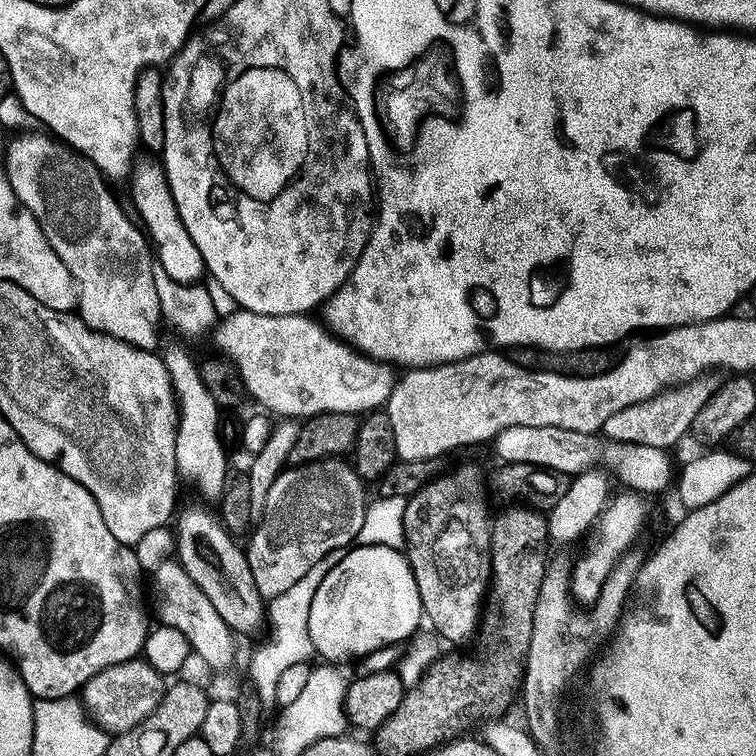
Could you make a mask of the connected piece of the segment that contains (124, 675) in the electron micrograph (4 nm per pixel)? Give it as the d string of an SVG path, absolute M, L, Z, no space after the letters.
M137 658L94 674L94 678L84 683L82 703L93 724L106 733L119 734L139 728L140 723L159 706L165 687L165 677L147 660Z

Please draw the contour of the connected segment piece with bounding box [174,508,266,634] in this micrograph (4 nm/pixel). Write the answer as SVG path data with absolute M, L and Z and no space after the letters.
M188 508L182 512L174 520L175 559L179 560L186 574L194 578L198 590L210 598L214 610L218 610L222 622L226 622L233 633L256 632L265 627L266 604L258 594L258 586L254 586L245 549L236 545L239 543L213 513L211 516L204 508Z

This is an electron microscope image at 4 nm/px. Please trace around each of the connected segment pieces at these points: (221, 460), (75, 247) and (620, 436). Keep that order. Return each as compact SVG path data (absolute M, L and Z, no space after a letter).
M172 344L162 352L168 377L172 379L172 391L176 394L178 423L176 425L176 471L181 481L189 480L206 499L219 501L224 486L230 479L228 456L220 441L220 416L212 392L200 377L198 364L180 344Z
M28 131L13 135L16 137L9 142L8 149L4 152L2 171L8 175L17 205L38 222L46 242L54 254L62 258L66 270L70 270L76 284L75 311L96 332L113 336L136 348L155 349L156 323L161 323L162 317L152 273L154 252L147 235L131 215L128 217L124 213L123 206L112 197L111 190L107 188L109 185L105 177L83 154L75 152L63 140L58 140L51 134Z
M701 378L672 389L665 389L642 403L635 403L634 406L628 406L625 410L618 410L617 414L612 414L603 423L601 428L603 437L605 435L616 444L636 444L665 450L671 449L670 446L691 431L695 415L702 410L702 406L715 392L715 385L708 380L711 379Z

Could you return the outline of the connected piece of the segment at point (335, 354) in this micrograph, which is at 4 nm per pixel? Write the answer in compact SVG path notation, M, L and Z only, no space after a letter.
M238 310L223 317L214 329L216 348L220 351L217 353L236 367L245 393L251 399L253 396L262 407L269 408L264 409L269 413L277 412L277 417L307 418L323 412L367 414L383 409L398 379L397 373L392 373L395 372L393 365L357 352L339 336L332 335L319 319L316 321L312 318L308 314L271 316Z

